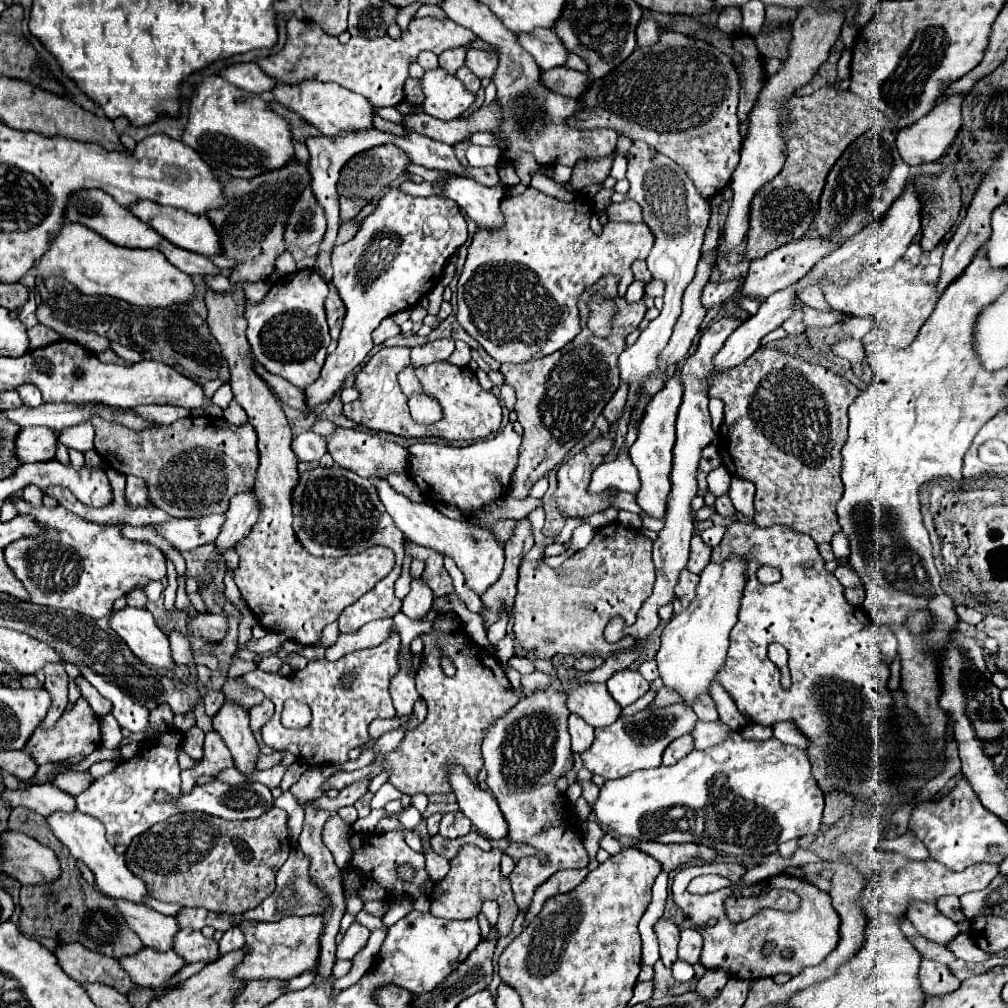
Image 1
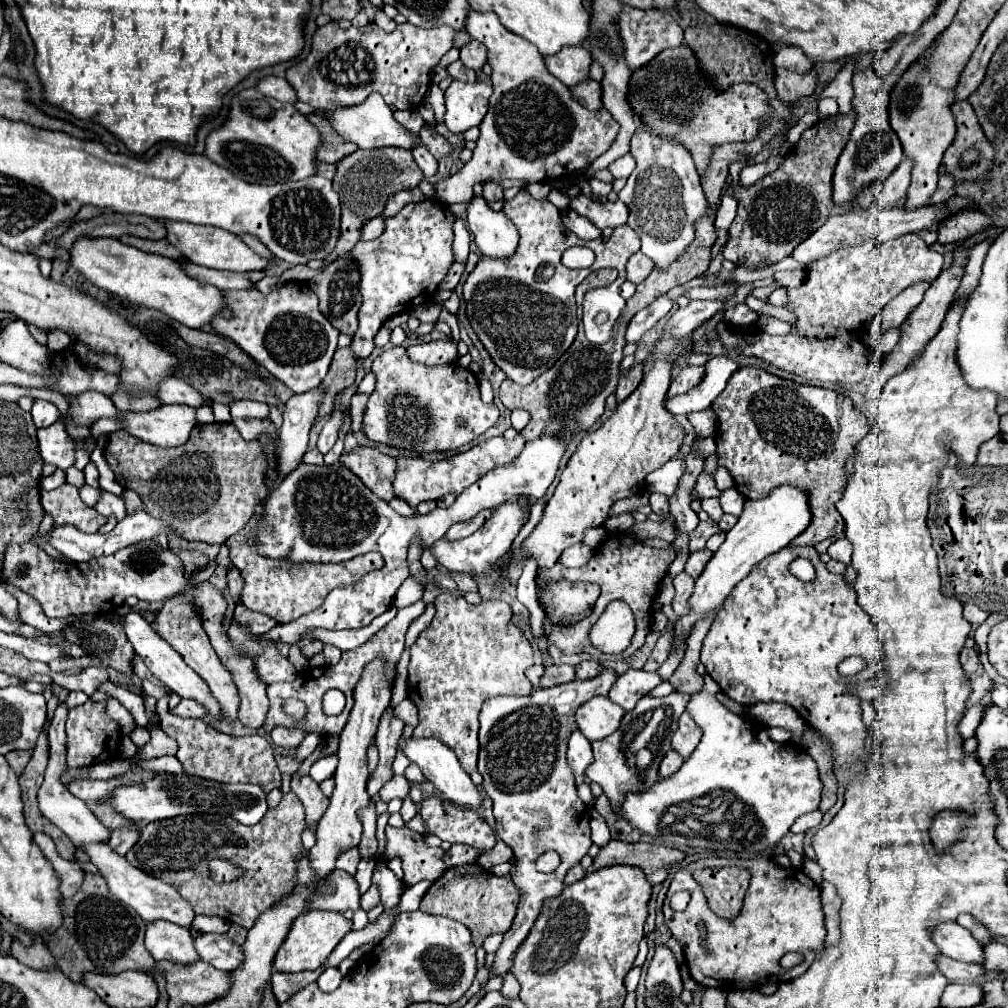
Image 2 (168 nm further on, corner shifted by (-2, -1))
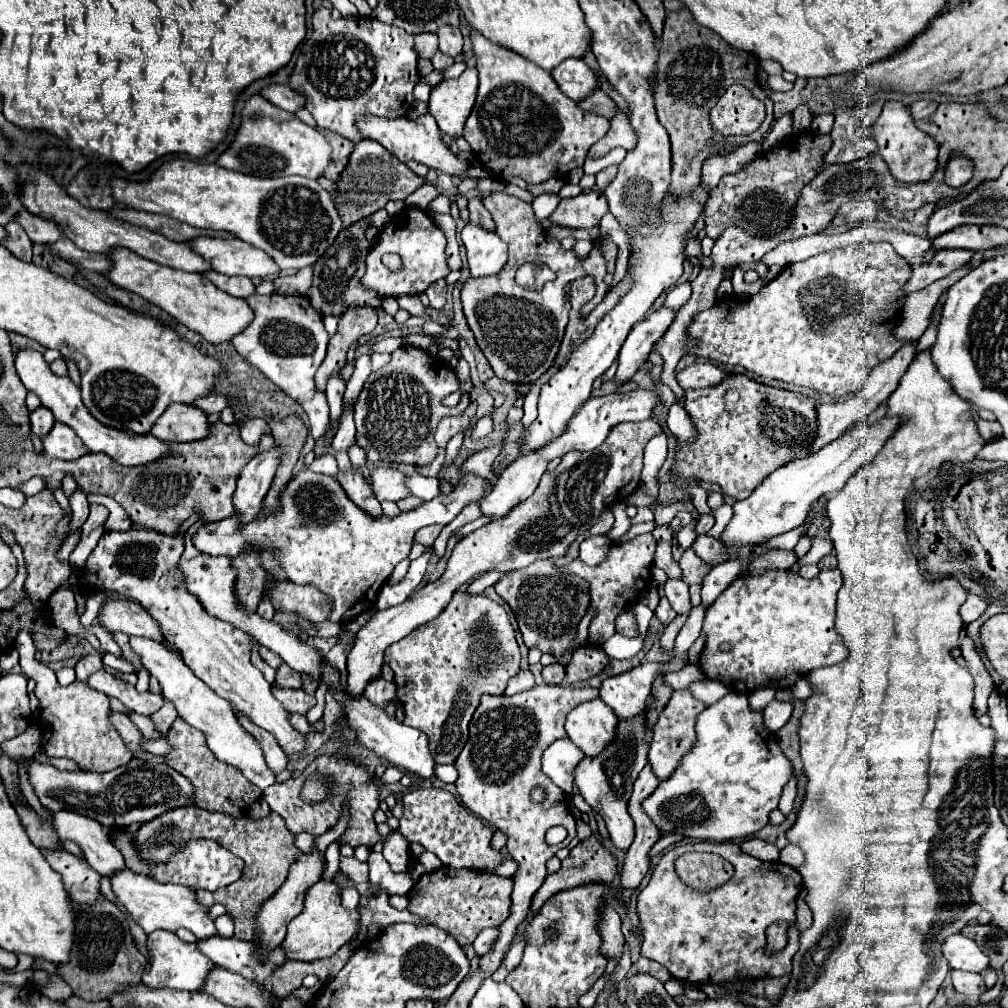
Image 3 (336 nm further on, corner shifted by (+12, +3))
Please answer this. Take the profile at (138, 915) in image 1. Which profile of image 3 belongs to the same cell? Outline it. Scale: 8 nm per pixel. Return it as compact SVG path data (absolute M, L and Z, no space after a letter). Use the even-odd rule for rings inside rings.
M155 931L147 937L147 951L149 951L149 965L143 973L143 985L151 989L169 987L169 989L185 989L185 991L199 991L205 985L209 971L215 967L197 947L197 943L185 943L171 931Z

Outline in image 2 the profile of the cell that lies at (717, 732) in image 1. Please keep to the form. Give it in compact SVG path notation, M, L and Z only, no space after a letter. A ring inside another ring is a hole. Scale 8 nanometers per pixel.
M683 713L681 719L679 719L679 729L677 729L675 735L673 735L671 747L673 747L675 751L679 751L679 753L687 759L687 757L695 751L695 747L699 745L701 735L703 735L701 727L699 727L695 721L691 721L687 713Z

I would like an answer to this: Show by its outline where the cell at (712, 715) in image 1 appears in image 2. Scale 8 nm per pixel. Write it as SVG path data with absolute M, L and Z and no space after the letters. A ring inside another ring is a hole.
M705 675L703 689L693 693L687 703L687 713L703 729L703 741L671 777L659 779L643 793L627 793L623 805L619 807L619 817L625 819L633 829L651 835L653 839L657 837L671 843L673 847L713 853L731 851L739 857L757 857L773 851L801 815L819 809L823 785L819 781L817 763L803 747L799 749L791 743L771 741L765 725L753 723L751 727L749 721L721 705L715 699L715 693L717 683Z

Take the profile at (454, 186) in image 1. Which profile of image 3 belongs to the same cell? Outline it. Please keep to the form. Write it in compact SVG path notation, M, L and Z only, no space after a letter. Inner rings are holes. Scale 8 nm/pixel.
M465 225L461 239L467 249L467 261L473 277L497 275L507 263L507 247L497 233L481 231L481 227Z

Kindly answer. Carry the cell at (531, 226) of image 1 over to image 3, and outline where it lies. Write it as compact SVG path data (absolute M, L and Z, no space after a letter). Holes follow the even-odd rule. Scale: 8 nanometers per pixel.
M489 193L483 197L483 205L493 215L497 233L509 247L509 261L501 275L469 279L463 285L463 311L477 345L491 363L495 375L509 383L535 383L545 373L545 367L553 365L557 357L571 309L571 283L579 277L591 275L597 285L595 303L603 301L607 293L607 285L603 283L607 273L605 259L599 247L593 247L587 259L577 259L573 251L563 251L557 239L541 233L541 225L533 215L531 205L513 195ZM527 265L531 265L531 285L527 283L525 287L519 285L517 273Z

